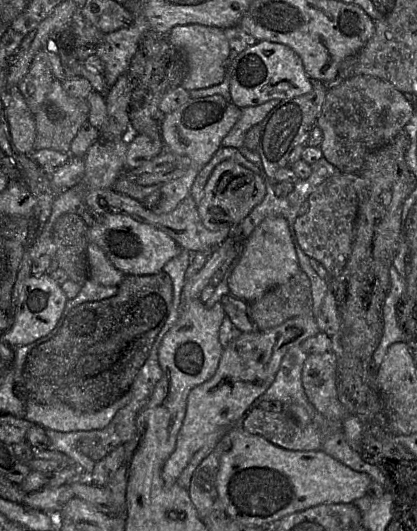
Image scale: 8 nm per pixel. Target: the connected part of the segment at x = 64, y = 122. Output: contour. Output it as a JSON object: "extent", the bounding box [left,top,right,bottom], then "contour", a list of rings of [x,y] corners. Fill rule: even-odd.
{"extent":[34,79,89,153],"contour":[[[54,79],[50,91],[34,114],[36,124],[36,137],[34,150],[53,149],[70,153],[71,143],[82,125],[88,120],[89,104],[87,99],[68,95],[62,82]]]}

